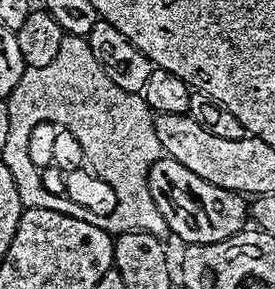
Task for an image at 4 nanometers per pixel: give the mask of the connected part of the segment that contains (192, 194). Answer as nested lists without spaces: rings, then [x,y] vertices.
[[[161,156],[151,165],[151,171],[147,177],[149,192],[153,196],[153,202],[157,204],[157,210],[161,216],[165,216],[165,224],[172,235],[183,241],[183,244],[196,246],[197,244],[217,244],[234,234],[240,234],[249,222],[249,202],[244,195],[217,188],[217,184],[209,184],[209,180],[201,180],[197,172],[189,172],[185,164],[177,164],[177,160]]]

